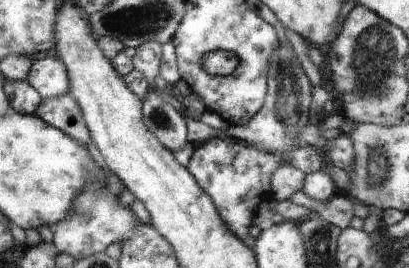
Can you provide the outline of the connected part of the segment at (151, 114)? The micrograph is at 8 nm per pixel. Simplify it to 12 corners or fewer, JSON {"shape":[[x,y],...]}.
{"shape":[[158,94],[142,100],[147,130],[171,153],[188,142],[185,118]]}

